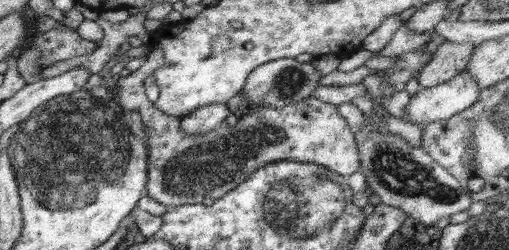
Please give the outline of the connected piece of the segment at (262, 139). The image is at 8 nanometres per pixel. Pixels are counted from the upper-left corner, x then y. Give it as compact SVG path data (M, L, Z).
M161 48L151 49L152 56L145 68L132 71L130 78L122 80L121 90L113 95L123 109L130 113L136 109L142 119L147 139L145 143L149 151L148 163L148 196L167 207L184 206L201 203L205 197L213 199L223 198L228 191L240 186L255 170L267 166L268 163L285 160L296 160L298 163L318 163L339 175L346 177L353 175L360 169L359 144L355 132L350 124L339 112L339 107L323 103L313 95L305 98L304 101L283 107L260 107L255 111L239 115L239 122L233 126L221 127L218 125L211 131L191 135L183 130L180 119L167 115L160 108L150 102L143 88L143 81L148 76L148 70L155 62L155 55L161 53Z

